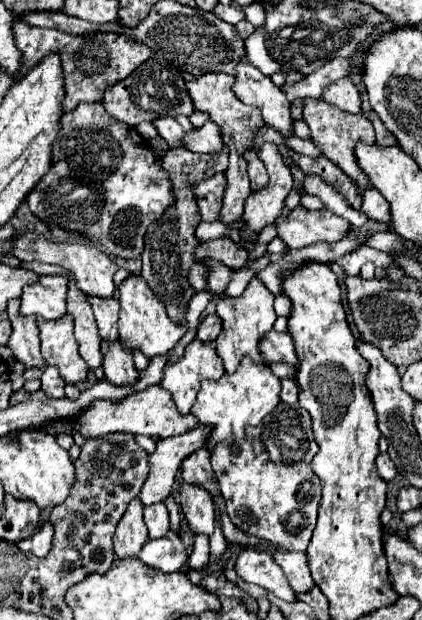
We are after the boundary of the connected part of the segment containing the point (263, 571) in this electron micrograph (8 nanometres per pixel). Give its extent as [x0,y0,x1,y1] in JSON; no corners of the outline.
[235,548,297,602]

